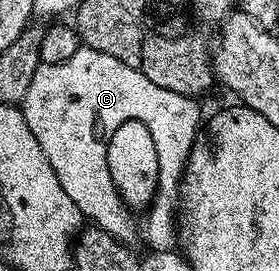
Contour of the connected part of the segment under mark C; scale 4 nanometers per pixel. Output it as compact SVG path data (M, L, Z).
M81 47L78 51L74 51L74 55L70 55L70 59L66 59L66 63L54 63L53 65L41 63L38 67L38 71L34 71L34 80L30 83L30 87L26 91L26 99L22 102L22 112L26 119L26 127L30 127L30 131L34 131L34 139L38 139L38 147L42 147L42 151L46 151L46 159L50 159L50 167L54 167L54 175L58 175L58 183L62 183L62 191L66 191L66 195L70 195L70 199L74 199L74 207L78 207L81 218L87 219L93 226L104 229L105 232L123 243L134 242L132 240L136 237L136 221L132 218L135 217L133 210L129 209L128 206L124 204L124 200L118 195L118 191L114 187L114 179L110 179L108 144L114 135L114 131L118 131L118 127L122 127L122 123L137 121L148 128L150 135L156 141L158 187L156 189L156 198L152 200L152 204L149 205L146 210L146 216L148 216L148 218L144 221L144 233L148 236L149 243L152 244L149 246L151 246L153 250L158 250L169 248L178 237L178 198L180 196L180 181L184 178L184 168L188 162L192 144L196 141L196 135L202 128L200 109L196 104L197 102L193 100L193 98L187 97L186 95L178 95L174 91L166 91L166 87L158 87L158 83L150 83L150 79L146 79L146 75L142 75L142 71L138 71L134 67L126 67L126 63L114 59L114 55L106 55L102 51L94 51L87 47Z

